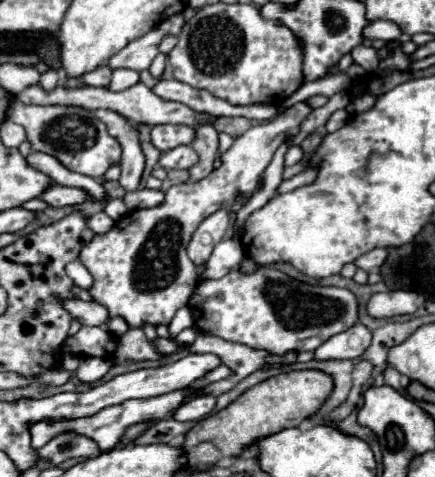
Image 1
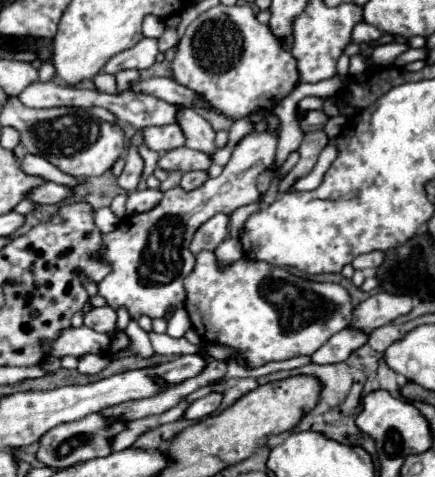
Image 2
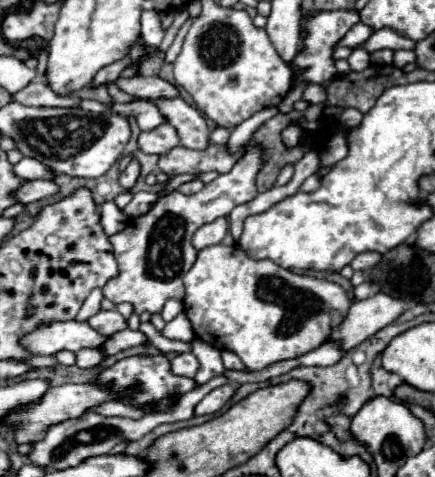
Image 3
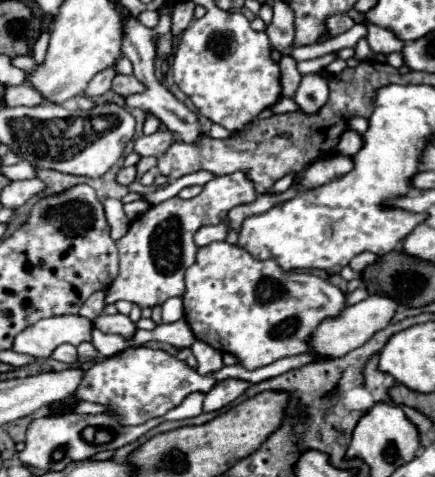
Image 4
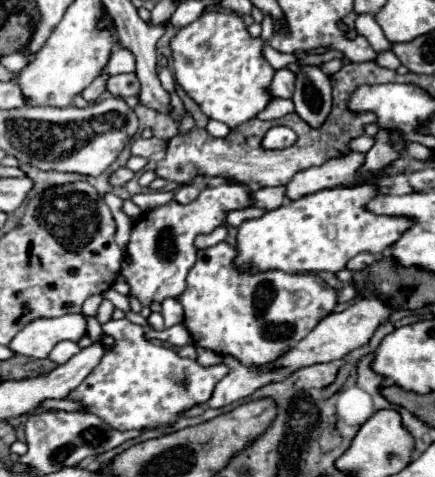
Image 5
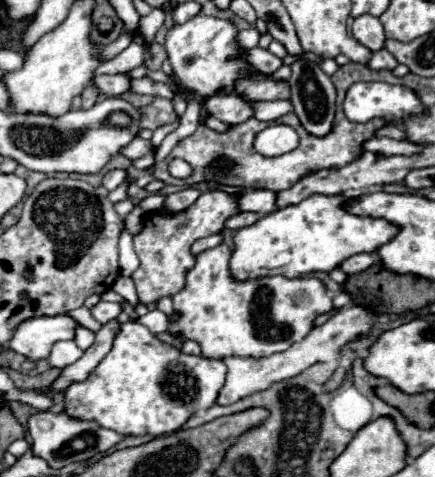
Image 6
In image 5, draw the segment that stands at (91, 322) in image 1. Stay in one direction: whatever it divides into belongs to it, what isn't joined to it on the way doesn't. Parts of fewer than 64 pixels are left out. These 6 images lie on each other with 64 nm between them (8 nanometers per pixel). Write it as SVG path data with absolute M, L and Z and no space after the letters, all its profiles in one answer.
M112 318L102 324L102 330L116 340L116 350L106 352L100 364L68 398L84 402L88 406L86 412L100 416L112 428L132 430L174 424L178 412L206 402L216 382L230 372L226 364L204 368L196 360L180 358L170 348L146 340L144 328L132 324L128 318Z

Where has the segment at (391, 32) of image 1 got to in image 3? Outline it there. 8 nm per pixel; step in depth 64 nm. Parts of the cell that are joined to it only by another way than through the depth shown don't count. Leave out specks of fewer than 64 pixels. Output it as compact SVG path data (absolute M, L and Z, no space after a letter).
M358 22L352 26L352 32L348 32L348 36L344 36L344 40L340 40L340 46L350 46L350 48L356 48L360 44L364 44L370 36L374 34L374 28Z

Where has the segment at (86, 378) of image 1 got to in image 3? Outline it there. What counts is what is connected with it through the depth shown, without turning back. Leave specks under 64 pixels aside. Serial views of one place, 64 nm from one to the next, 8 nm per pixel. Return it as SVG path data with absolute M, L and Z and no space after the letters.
M80 350L76 354L76 364L80 368L94 368L104 360L104 354L100 350Z

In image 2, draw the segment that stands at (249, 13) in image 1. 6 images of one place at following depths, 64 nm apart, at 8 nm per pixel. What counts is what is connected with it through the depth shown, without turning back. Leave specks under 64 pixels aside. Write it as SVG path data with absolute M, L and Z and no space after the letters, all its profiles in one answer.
M218 4L200 14L176 46L172 72L176 82L202 94L216 112L234 120L254 110L272 110L300 80L296 58L284 48L284 40L268 24L258 22L256 12L248 4Z

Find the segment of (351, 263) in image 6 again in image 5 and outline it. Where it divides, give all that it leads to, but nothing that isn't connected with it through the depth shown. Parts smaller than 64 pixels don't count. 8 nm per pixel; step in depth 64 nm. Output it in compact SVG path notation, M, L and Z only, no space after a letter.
M362 252L362 254L356 254L352 260L348 260L346 268L348 268L348 270L352 270L352 272L358 272L358 270L368 268L368 266L370 266L374 260L376 260L376 256L374 256L374 254Z

